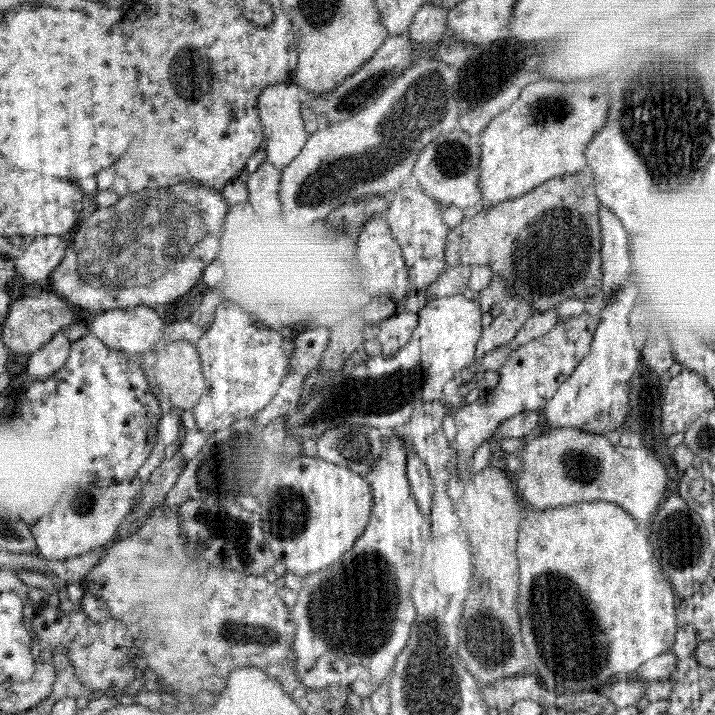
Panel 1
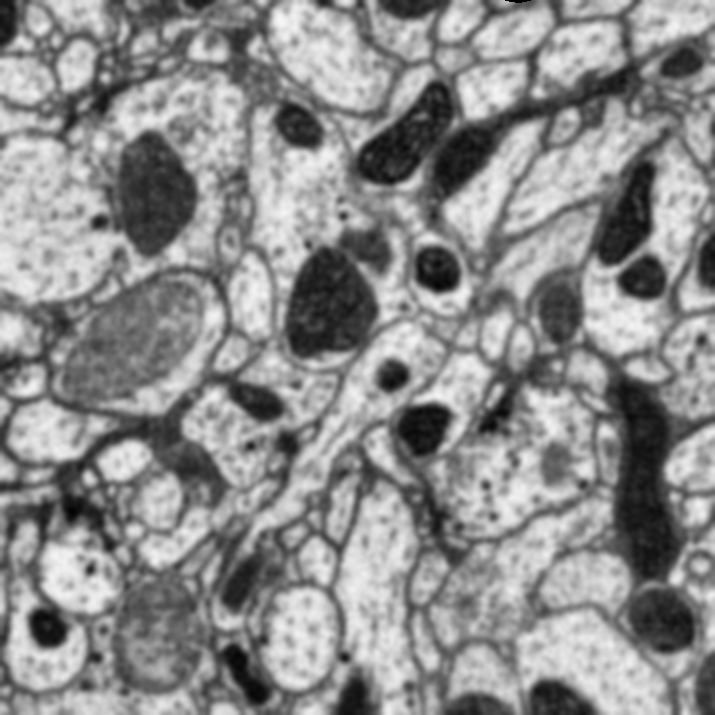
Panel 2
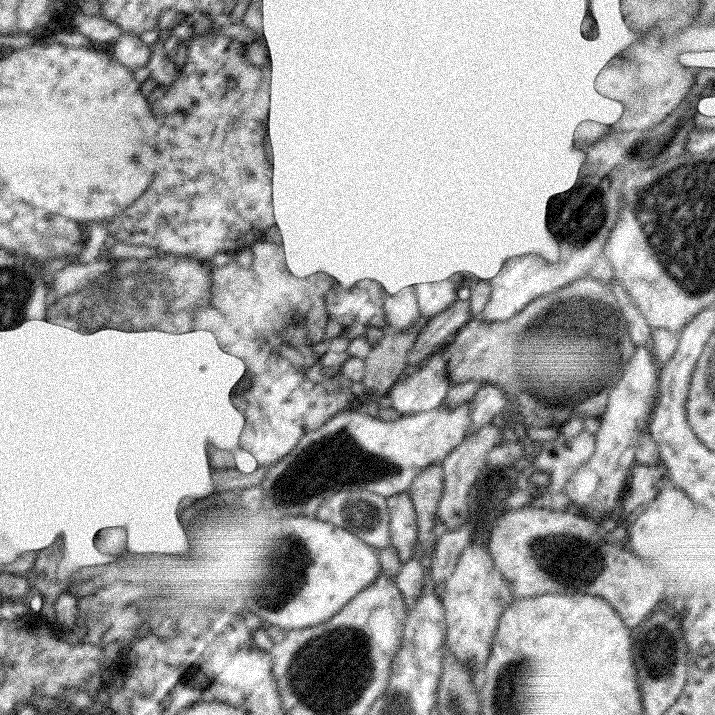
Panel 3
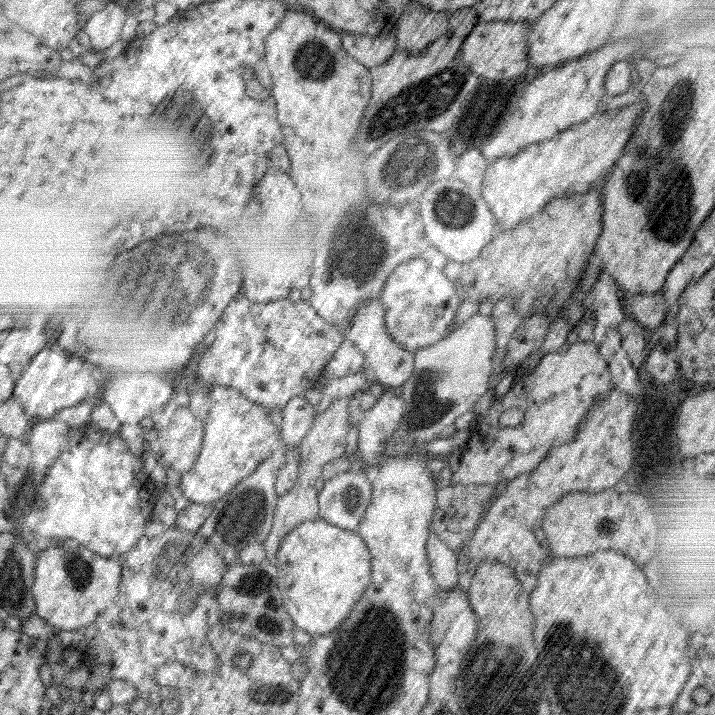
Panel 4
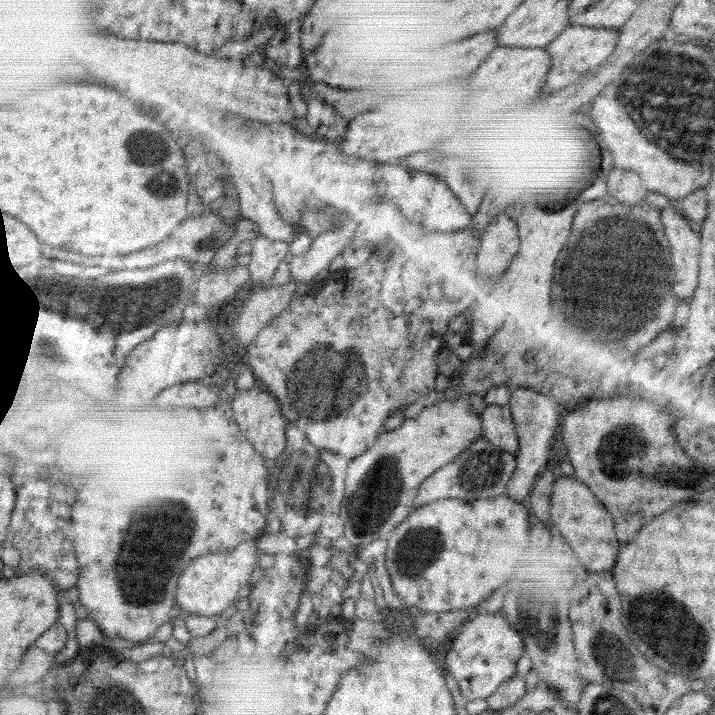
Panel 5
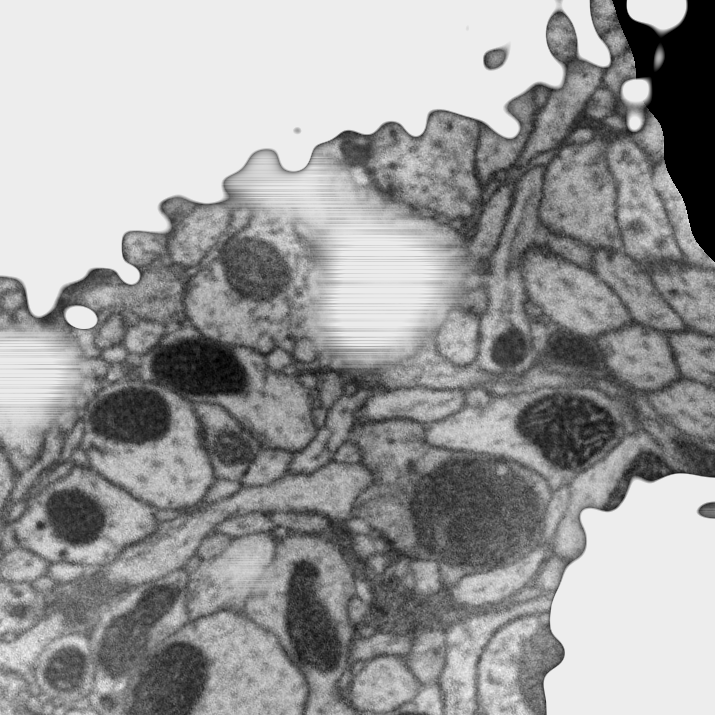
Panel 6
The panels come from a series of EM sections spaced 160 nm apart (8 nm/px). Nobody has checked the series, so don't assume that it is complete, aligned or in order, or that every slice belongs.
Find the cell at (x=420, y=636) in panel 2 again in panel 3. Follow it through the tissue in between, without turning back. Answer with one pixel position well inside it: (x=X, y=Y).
(x=403, y=526)

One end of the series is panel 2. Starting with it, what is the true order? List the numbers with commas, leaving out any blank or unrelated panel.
2, 4, 1, 3, 6, 5

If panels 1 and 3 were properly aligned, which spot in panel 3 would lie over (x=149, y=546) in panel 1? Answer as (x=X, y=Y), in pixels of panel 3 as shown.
(x=128, y=585)

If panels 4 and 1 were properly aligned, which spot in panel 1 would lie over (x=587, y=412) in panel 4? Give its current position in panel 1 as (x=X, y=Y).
(x=583, y=370)

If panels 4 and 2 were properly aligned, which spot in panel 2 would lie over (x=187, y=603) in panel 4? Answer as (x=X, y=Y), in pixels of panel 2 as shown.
(x=171, y=659)

